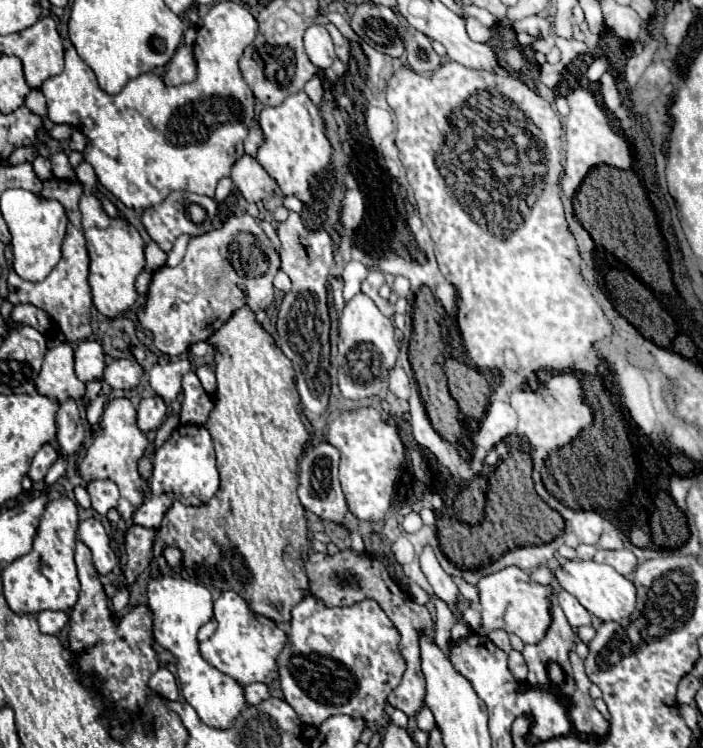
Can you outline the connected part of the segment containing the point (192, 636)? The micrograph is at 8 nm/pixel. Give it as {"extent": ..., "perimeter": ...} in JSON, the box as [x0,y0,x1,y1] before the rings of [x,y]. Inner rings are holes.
{"extent":[147,571,247,729],"perimeter":[[[157,571],[147,587],[147,603],[153,611],[153,635],[155,641],[169,649],[177,657],[179,685],[185,701],[197,711],[197,715],[215,729],[229,729],[241,709],[247,707],[243,687],[229,675],[217,671],[209,665],[197,647],[197,631],[213,617],[213,599],[211,593],[193,581],[183,577],[173,577],[169,571]]]}

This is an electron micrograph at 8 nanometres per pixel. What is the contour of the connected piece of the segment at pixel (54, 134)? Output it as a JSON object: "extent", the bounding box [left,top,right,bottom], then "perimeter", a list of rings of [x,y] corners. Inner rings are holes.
{"extent":[49,124,73,140],"perimeter":[[[68,124],[55,125],[51,131],[49,131],[49,137],[51,140],[69,140],[73,132],[73,127]]]}

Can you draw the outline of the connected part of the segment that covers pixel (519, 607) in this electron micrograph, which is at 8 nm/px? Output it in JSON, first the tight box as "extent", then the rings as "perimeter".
{"extent":[475,567,551,643],"perimeter":[[[507,567],[499,573],[487,575],[477,585],[481,597],[481,627],[475,629],[479,635],[489,635],[495,629],[515,633],[523,643],[539,643],[551,625],[551,585],[531,581],[531,577],[519,567]]]}

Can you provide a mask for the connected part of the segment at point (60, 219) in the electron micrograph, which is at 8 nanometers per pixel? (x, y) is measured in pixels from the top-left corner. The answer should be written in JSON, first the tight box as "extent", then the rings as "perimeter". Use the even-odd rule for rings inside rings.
{"extent":[1,189,67,281],"perimeter":[[[7,189],[1,195],[1,213],[13,235],[13,267],[27,281],[43,281],[61,259],[61,241],[67,229],[67,215],[59,201],[49,201],[25,189]]]}

